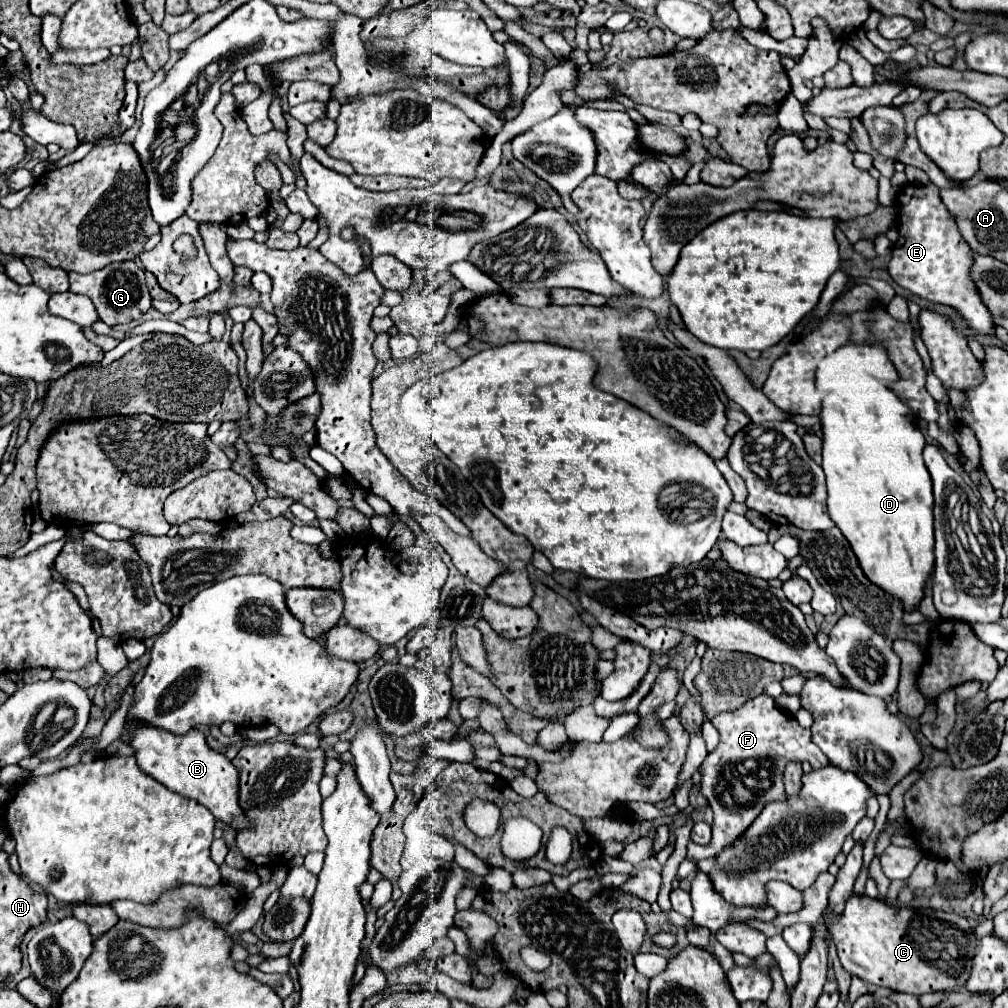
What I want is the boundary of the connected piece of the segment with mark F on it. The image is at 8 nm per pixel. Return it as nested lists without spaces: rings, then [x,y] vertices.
[[[766,693],[748,699],[736,711],[718,713],[712,719],[712,725],[720,731],[720,743],[700,765],[700,793],[708,799],[714,811],[712,843],[708,845],[710,853],[704,857],[734,845],[768,803],[786,799],[784,767],[788,761],[808,761],[814,769],[830,763],[812,743],[810,731],[802,729],[794,717],[780,711],[776,701]]]

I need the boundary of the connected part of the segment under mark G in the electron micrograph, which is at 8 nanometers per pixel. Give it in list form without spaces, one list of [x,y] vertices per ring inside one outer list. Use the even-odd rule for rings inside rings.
[[[116,261],[92,273],[68,273],[70,277],[70,291],[86,295],[100,315],[100,321],[106,325],[126,325],[138,317],[142,317],[150,309],[150,293],[144,281],[144,271],[134,261]]]

